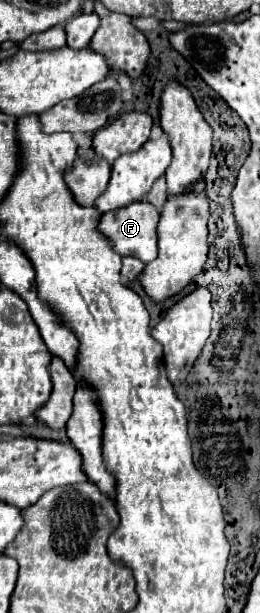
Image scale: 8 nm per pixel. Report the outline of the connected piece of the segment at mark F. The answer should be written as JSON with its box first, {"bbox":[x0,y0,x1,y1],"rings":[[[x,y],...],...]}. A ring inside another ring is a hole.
{"bbox":[97,200,159,264],"rings":[[[143,200],[143,202],[133,202],[125,208],[103,214],[97,228],[99,228],[99,232],[103,232],[105,238],[111,240],[113,250],[119,256],[135,256],[147,264],[157,258],[157,232],[155,232],[157,222],[159,222],[159,210],[153,204]]]}

